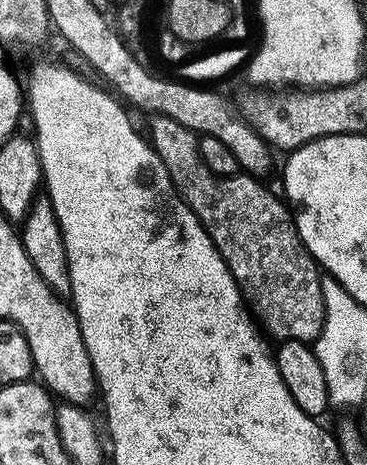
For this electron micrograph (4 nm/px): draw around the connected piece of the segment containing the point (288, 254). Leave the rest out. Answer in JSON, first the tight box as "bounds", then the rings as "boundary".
{"bounds":[150,114,326,343],"boundary":[[[163,114],[151,119],[150,145],[166,165],[174,189],[182,195],[199,224],[214,230],[210,239],[222,251],[222,259],[238,282],[243,299],[252,307],[253,317],[259,323],[270,322],[265,333],[270,335],[278,330],[278,340],[313,343],[326,323],[323,275],[302,245],[291,207],[279,195],[278,199],[265,181],[245,172],[234,173],[234,186],[206,186],[206,182],[214,182],[214,174],[200,156],[199,135]]]}

